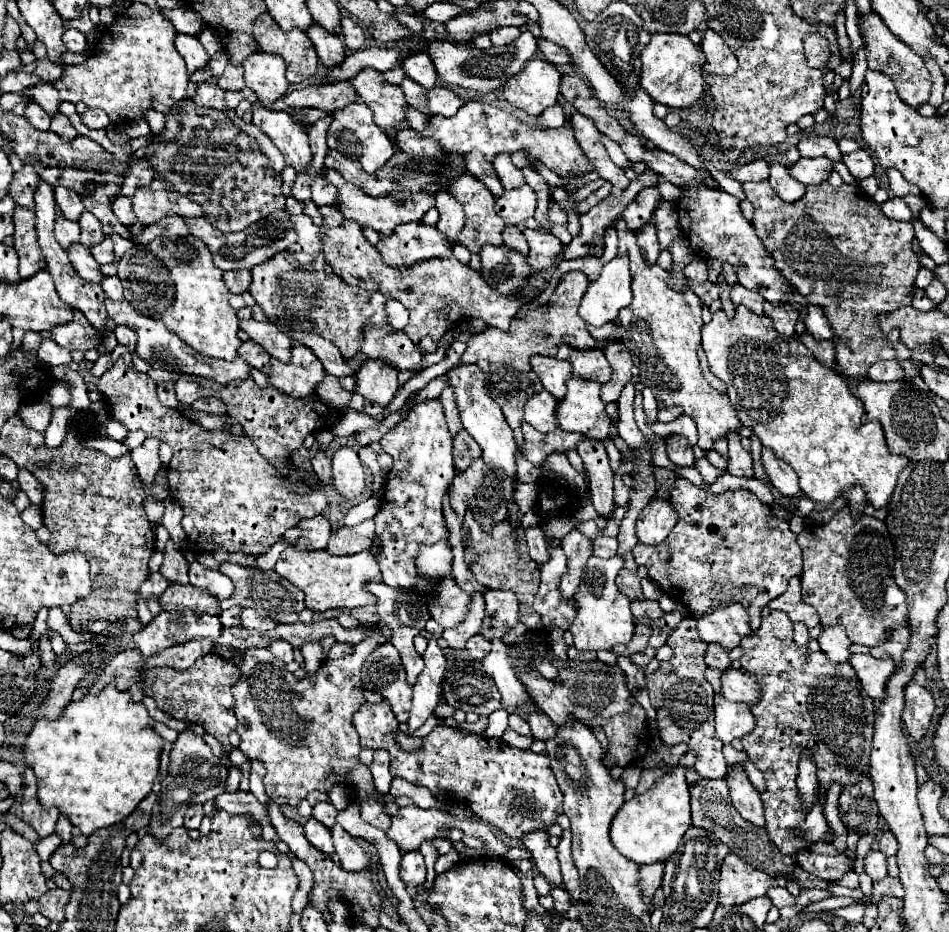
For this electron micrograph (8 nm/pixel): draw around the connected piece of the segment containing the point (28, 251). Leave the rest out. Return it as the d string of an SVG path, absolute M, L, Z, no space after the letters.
M17 207L13 213L13 225L15 225L13 247L19 257L19 275L23 279L29 279L37 271L45 269L45 261L35 239L35 213Z

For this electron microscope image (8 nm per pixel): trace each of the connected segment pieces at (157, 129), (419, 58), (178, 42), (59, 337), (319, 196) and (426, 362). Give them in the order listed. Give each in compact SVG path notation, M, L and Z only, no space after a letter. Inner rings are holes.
M149 109L149 111L145 111L145 113L143 113L143 119L149 123L149 127L151 127L151 131L153 131L153 133L161 133L161 131L163 131L163 127L165 127L165 115L163 115L163 113L159 113L159 111Z
M415 53L415 55L409 55L405 61L403 61L403 71L409 79L413 79L415 83L419 83L421 87L435 87L435 79L437 79L437 71L429 59L427 53Z
M177 35L175 39L175 47L179 51L179 55L185 59L187 63L187 73L193 75L197 69L207 67L209 63L209 53L203 49L203 45L199 43L197 37L189 37L189 35Z
M73 308L73 320L71 323L65 323L65 325L59 325L59 327L51 329L53 341L59 343L61 347L69 349L69 351L97 349L99 335L91 327L91 323L87 323L87 319L85 319L83 313Z
M319 175L315 185L313 185L313 203L319 207L321 205L333 205L335 199L337 199L337 189L333 185L329 185L323 175Z
M441 345L437 353L423 353L423 361L421 361L419 369L425 369L425 367L429 367L429 365L435 365L435 363L439 363L439 361L445 357L445 351L447 351L447 349Z

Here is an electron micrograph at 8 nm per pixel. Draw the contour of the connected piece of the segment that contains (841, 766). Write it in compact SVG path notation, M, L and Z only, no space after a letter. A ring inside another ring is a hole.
M771 611L767 617L763 617L759 631L755 631L751 637L745 637L741 641L741 667L757 677L757 683L763 691L763 697L757 705L751 707L757 725L751 733L747 733L741 743L743 751L749 755L749 759L755 763L755 767L765 775L767 791L761 795L763 807L765 807L765 819L767 819L767 833L771 835L771 841L785 853L795 855L801 849L807 849L811 843L821 841L821 837L829 831L829 825L821 813L823 805L815 803L815 807L805 813L801 807L801 797L797 793L797 761L803 753L811 753L817 763L817 777L819 787L823 791L829 789L831 783L839 785L851 785L857 783L863 775L869 773L869 755L871 755L871 739L873 739L873 715L875 715L875 703L869 695L865 695L863 687L859 687L859 679L855 675L855 669L851 663L831 663L823 651L813 653L807 647L795 645L791 639L793 629L787 629L787 615L783 611ZM793 829L799 829L803 835L793 835Z

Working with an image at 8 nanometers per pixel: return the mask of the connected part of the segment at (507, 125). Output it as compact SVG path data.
M469 101L465 103L455 117L443 117L443 115L433 115L427 123L427 127L421 131L423 137L435 139L447 153L459 153L467 155L473 149L481 151L489 161L495 159L499 153L515 153L515 151L527 151L533 157L541 159L545 167L555 171L561 177L571 177L571 175L583 175L587 171L593 171L595 165L587 159L583 149L579 147L573 127L567 121L559 129L531 129L525 123L521 123L515 115L501 111L497 107L479 103L479 101Z

